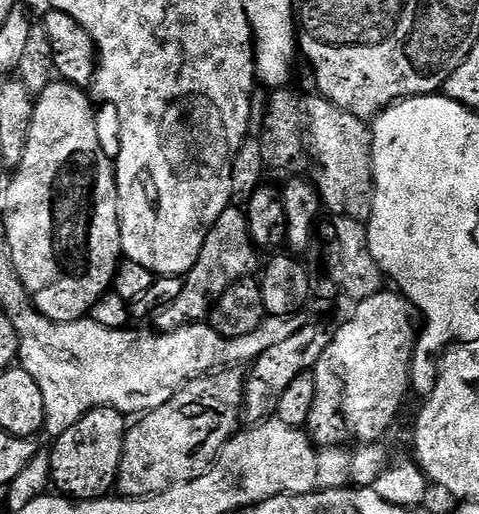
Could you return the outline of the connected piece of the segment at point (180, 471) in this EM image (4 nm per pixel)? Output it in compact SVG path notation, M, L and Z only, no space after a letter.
M230 367L224 371L214 371L204 377L197 377L194 381L188 381L186 385L182 385L176 393L173 394L171 399L167 399L167 403L163 403L159 407L155 407L151 412L138 416L137 421L128 426L125 431L125 442L123 443L123 449L121 451L121 458L118 463L116 473L115 489L122 497L150 497L156 493L162 493L167 491L171 487L175 487L179 483L187 483L191 479L195 479L199 475L203 475L212 465L214 459L216 459L218 453L221 452L222 445L238 432L239 424L243 417L243 377L236 368Z

